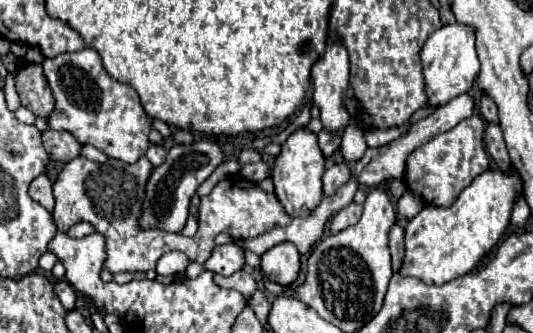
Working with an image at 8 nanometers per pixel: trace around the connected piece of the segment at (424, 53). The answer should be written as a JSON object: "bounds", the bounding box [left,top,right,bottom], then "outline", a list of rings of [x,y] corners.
{"bounds":[420,24,480,108],"outline":[[[446,24],[440,30],[434,30],[420,50],[424,82],[426,82],[426,106],[442,108],[452,98],[468,92],[478,76],[480,62],[474,50],[474,32],[462,24]]]}

